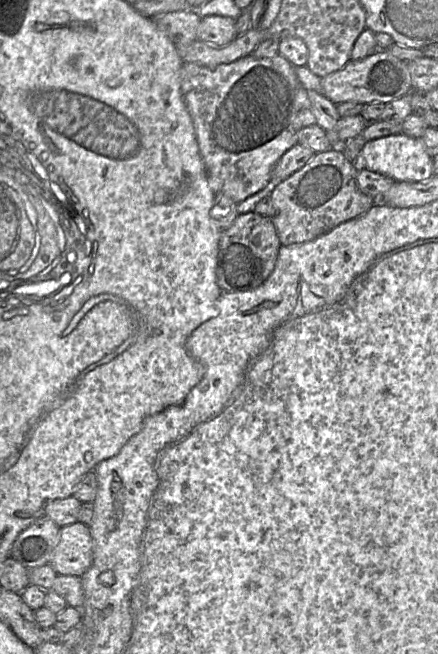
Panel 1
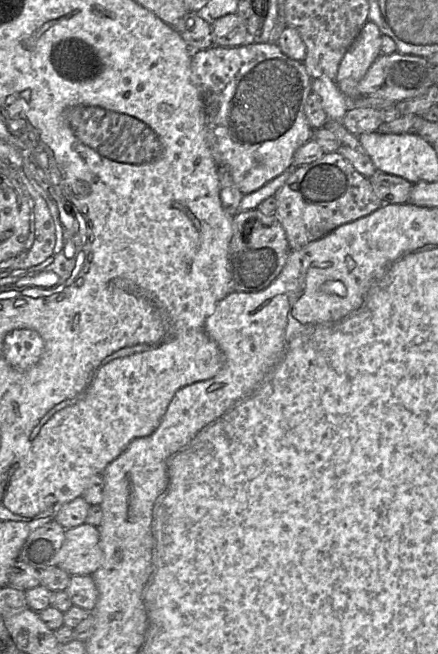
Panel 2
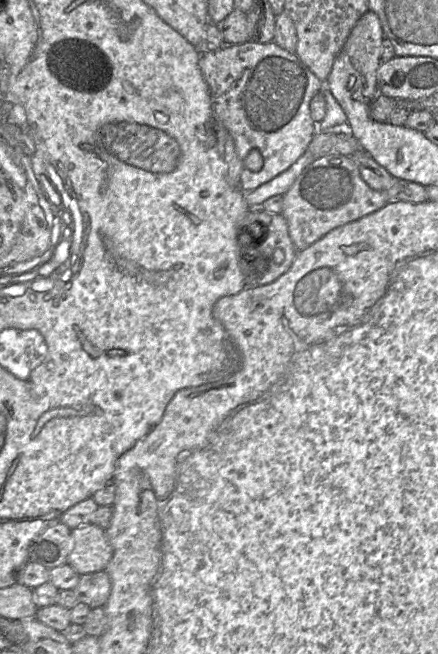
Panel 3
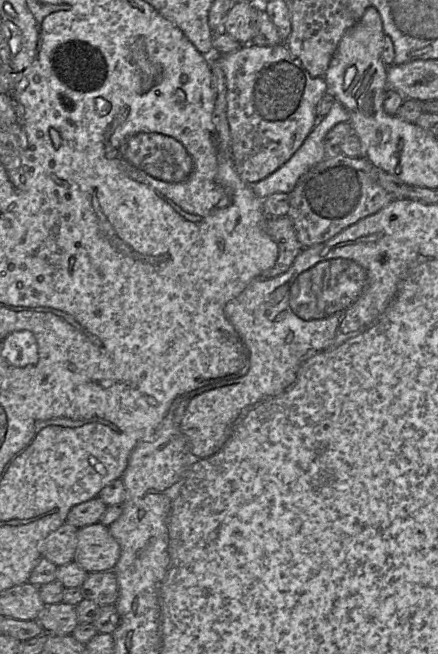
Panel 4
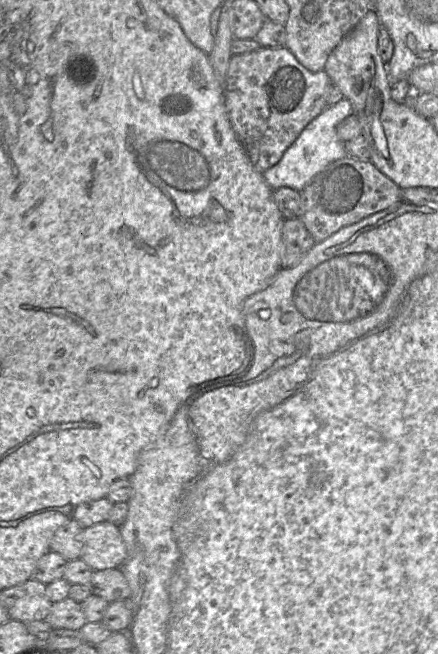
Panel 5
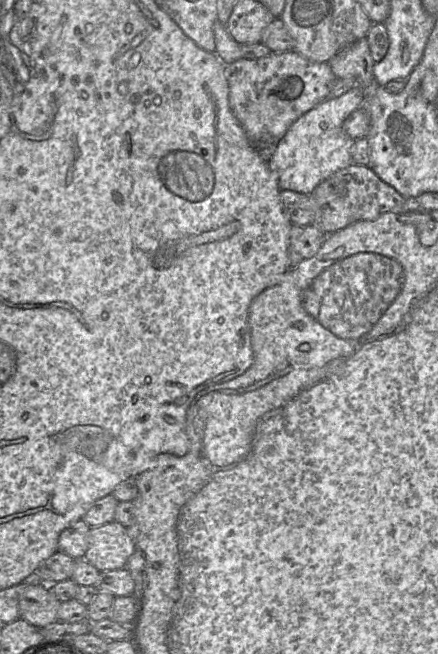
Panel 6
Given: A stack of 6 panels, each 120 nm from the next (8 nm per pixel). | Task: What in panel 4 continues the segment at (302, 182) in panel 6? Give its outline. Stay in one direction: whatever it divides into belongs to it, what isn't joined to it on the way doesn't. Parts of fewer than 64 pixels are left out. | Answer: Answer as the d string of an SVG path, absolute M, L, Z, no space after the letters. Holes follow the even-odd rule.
M334 101L327 115L318 119L317 124L291 158L266 178L250 185L255 195L264 200L276 192L289 194L303 174L327 157L324 145L327 132L336 124L349 120L349 112L339 101Z

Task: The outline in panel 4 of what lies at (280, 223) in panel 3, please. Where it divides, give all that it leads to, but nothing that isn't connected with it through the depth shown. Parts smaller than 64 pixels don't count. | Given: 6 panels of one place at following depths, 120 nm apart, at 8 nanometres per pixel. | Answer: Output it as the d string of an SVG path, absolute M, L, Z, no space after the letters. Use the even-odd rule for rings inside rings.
M289 216L267 217L264 230L278 246L275 265L259 278L270 278L284 273L294 262L303 246L297 239L294 224Z

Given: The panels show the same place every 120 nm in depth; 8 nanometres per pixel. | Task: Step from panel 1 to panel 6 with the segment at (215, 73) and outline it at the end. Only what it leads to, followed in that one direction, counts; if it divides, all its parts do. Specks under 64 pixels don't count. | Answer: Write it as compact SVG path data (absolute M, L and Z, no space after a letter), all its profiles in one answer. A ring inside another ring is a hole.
M296 51L270 53L258 59L241 58L225 66L229 85L230 107L243 127L252 146L268 161L289 127L303 114L328 99L336 81L328 62L317 63Z

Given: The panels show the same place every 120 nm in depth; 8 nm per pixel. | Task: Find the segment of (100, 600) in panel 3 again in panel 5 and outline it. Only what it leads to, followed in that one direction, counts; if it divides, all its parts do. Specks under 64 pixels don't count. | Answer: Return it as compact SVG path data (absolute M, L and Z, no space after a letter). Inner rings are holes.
M120 568L94 571L88 585L92 594L108 603L129 599L129 585Z

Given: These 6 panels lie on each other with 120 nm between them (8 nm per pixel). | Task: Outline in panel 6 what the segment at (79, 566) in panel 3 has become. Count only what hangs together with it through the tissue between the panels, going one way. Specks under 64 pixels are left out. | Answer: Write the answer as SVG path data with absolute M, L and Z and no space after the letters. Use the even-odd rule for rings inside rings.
M112 521L90 527L84 559L100 572L126 568L135 550L129 529Z

